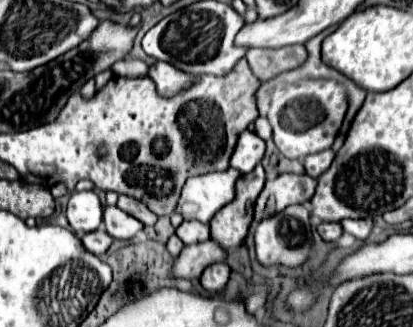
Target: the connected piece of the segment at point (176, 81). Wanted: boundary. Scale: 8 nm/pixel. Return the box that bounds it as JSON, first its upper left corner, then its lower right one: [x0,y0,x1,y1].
[148,61,198,97]

